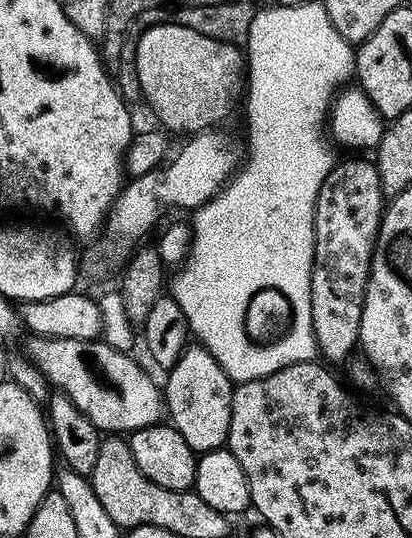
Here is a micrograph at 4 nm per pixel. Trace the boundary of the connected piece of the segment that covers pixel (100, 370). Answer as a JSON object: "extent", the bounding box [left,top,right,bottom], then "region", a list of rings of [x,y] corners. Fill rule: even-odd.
{"extent":[26,336,165,434],"region":[[[31,336],[26,359],[52,389],[67,396],[103,434],[130,434],[160,423],[165,416],[165,392],[124,349],[98,340]]]}

